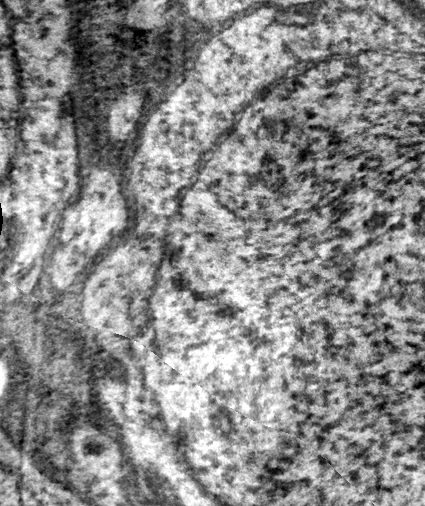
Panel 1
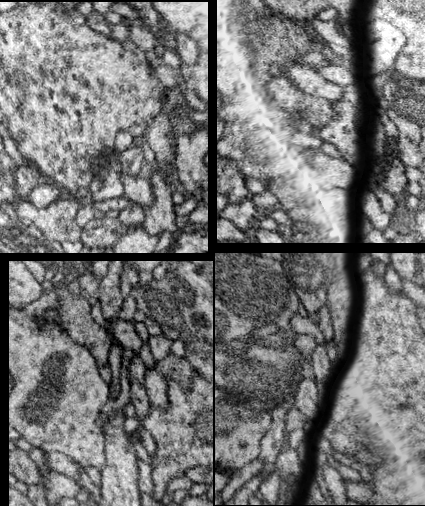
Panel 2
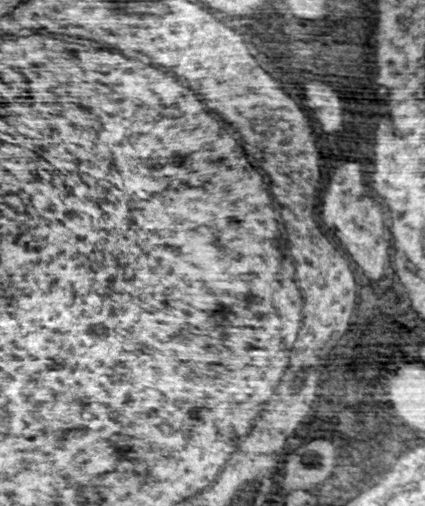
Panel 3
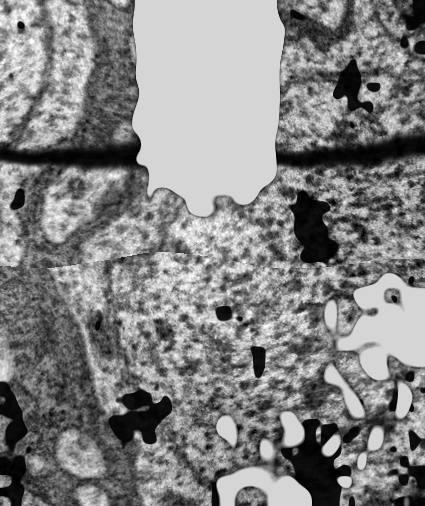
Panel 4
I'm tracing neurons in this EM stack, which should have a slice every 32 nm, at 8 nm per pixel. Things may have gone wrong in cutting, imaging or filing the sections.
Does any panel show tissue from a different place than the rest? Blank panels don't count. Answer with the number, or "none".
2

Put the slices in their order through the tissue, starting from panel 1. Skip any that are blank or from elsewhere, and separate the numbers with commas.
1, 3, 4

